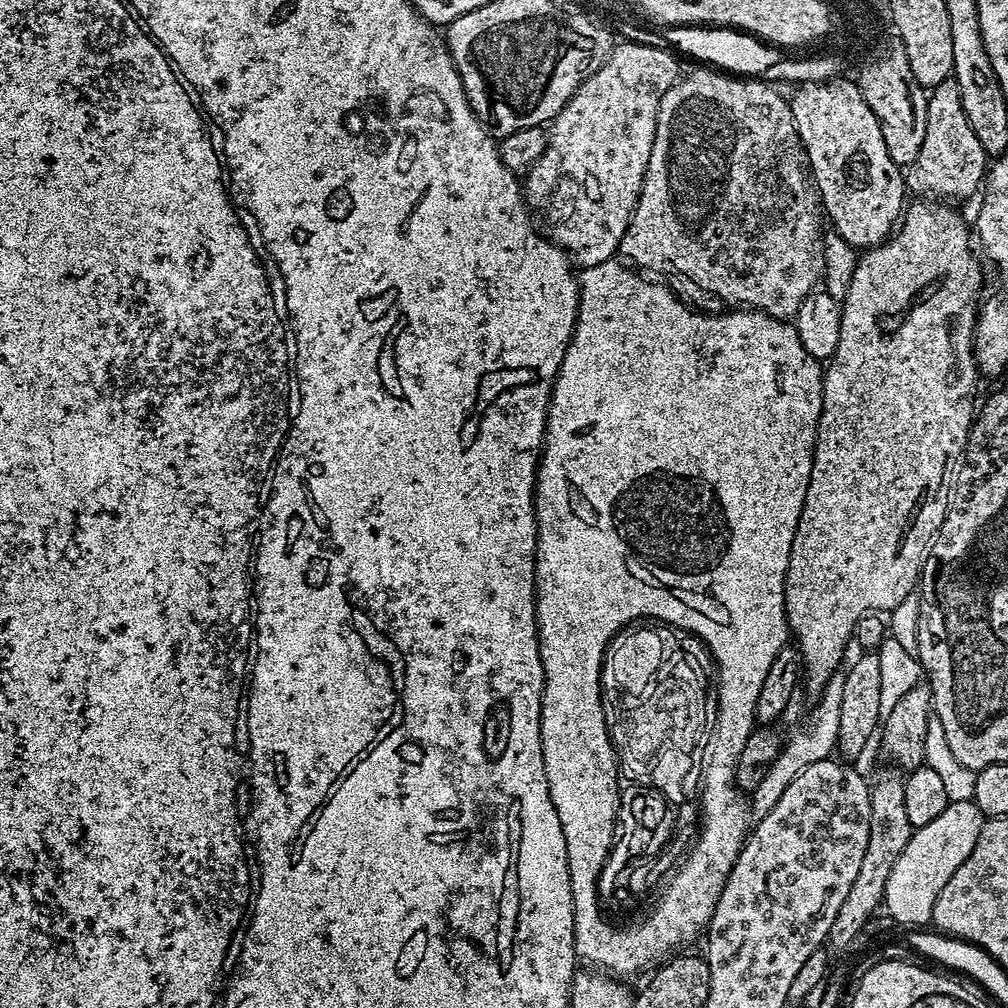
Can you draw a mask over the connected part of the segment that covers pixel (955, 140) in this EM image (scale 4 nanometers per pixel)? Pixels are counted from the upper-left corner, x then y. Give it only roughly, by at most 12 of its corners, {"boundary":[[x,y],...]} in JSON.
{"boundary":[[955,78],[928,92],[909,193],[977,195],[989,156]]}

